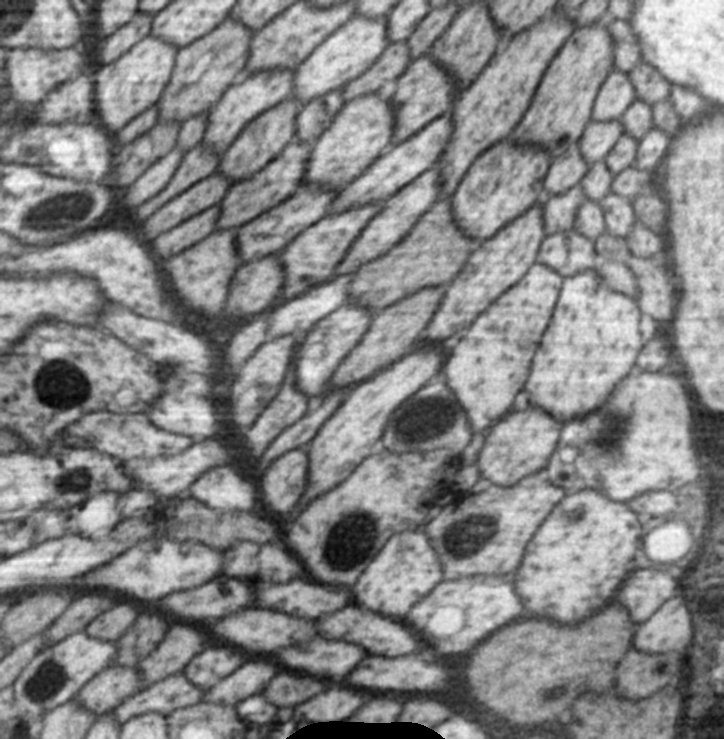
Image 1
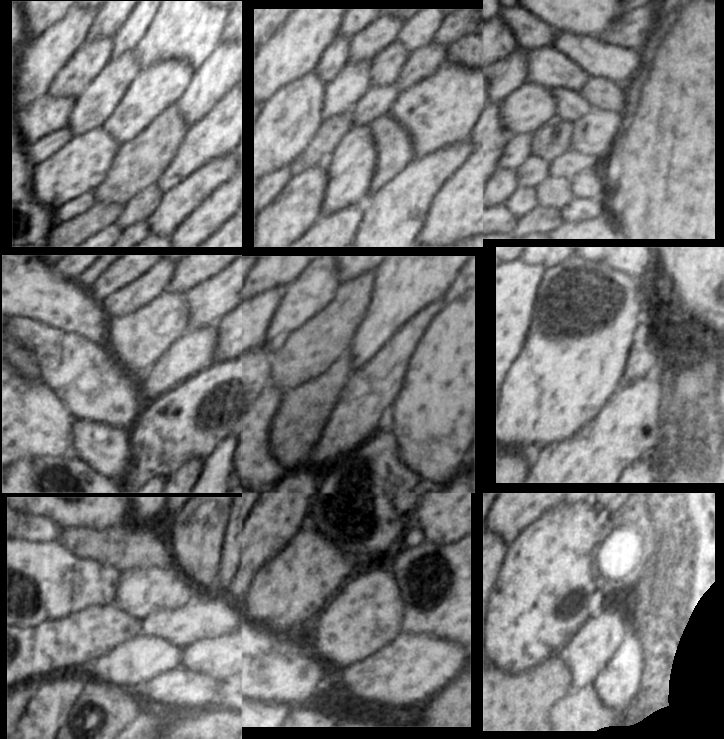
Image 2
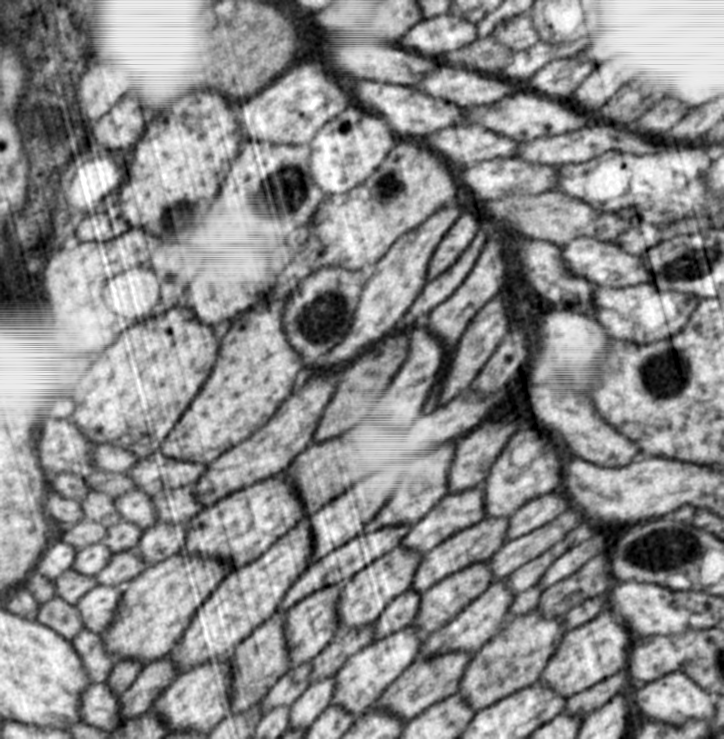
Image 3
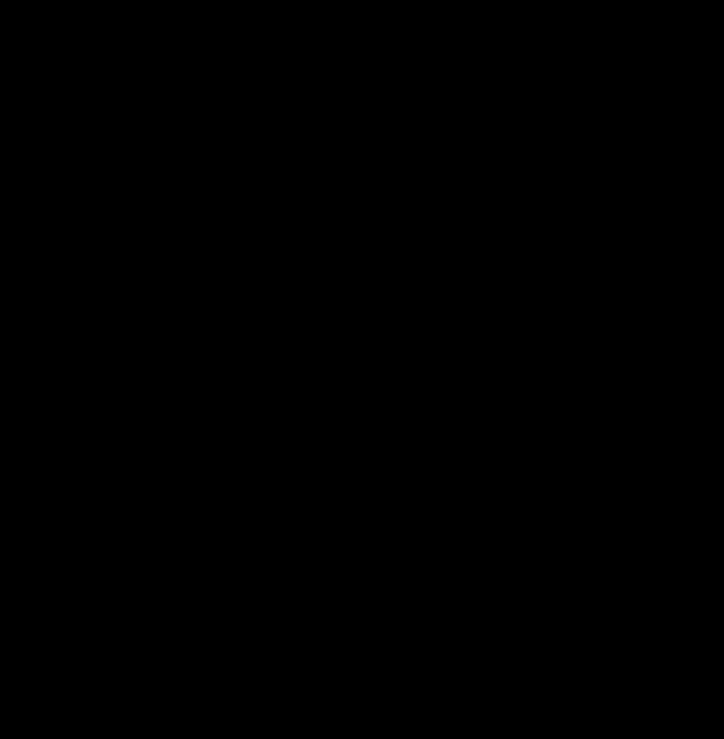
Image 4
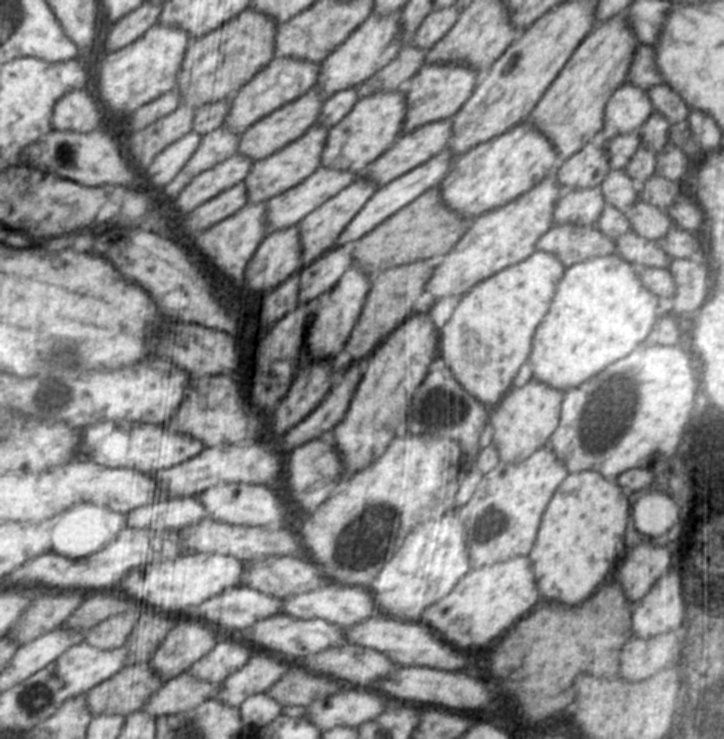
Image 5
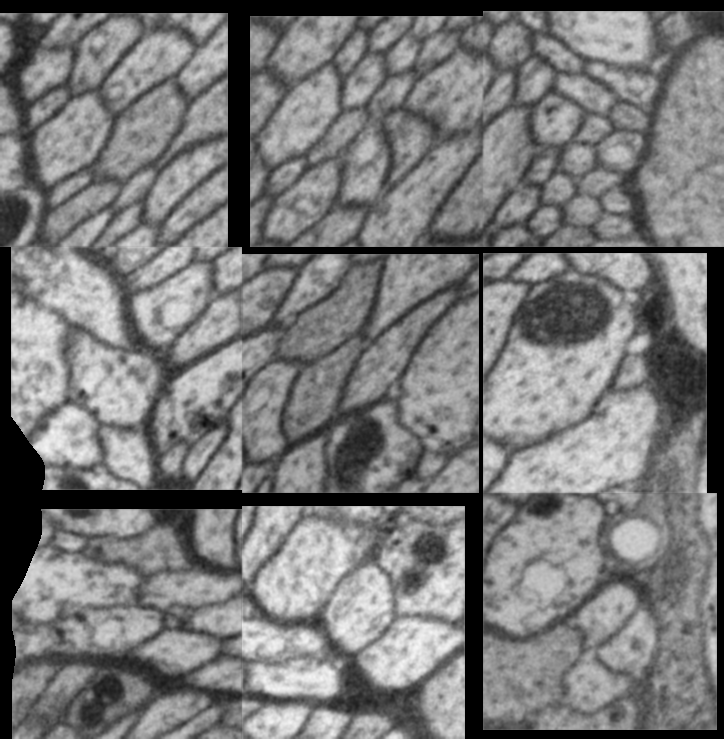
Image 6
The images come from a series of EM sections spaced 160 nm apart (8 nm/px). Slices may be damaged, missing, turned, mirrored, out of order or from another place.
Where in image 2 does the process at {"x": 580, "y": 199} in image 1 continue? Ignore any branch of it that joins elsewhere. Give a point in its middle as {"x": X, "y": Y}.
{"x": 494, "y": 220}

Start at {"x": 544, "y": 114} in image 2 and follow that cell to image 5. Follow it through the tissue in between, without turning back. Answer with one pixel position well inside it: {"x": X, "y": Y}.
{"x": 629, "y": 107}

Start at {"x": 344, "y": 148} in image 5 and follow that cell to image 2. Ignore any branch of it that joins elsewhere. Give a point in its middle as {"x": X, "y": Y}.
{"x": 299, "y": 207}

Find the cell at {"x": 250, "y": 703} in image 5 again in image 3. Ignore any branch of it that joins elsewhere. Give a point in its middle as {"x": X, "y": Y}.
{"x": 516, "y": 32}

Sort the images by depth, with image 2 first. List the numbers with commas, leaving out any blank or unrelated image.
2, 6, 3, 1, 5

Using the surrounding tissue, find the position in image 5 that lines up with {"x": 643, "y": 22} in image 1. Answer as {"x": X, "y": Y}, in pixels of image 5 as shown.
{"x": 644, "y": 36}

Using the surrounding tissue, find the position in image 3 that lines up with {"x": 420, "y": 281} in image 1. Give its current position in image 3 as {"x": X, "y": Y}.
{"x": 319, "y": 459}

